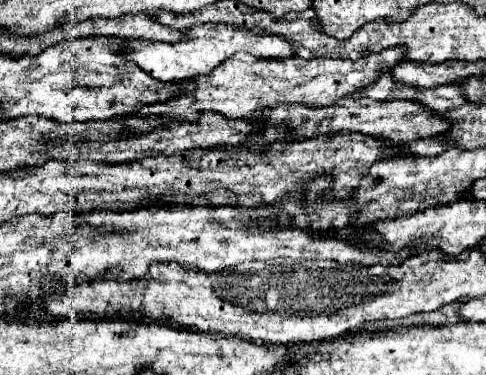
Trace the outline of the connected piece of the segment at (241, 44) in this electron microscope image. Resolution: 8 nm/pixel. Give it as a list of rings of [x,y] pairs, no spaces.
[[[194,24],[184,30],[180,42],[150,42],[150,40],[128,40],[122,54],[124,58],[136,62],[146,74],[160,82],[182,82],[196,80],[202,74],[212,72],[218,64],[230,58],[234,52],[248,50],[256,58],[288,58],[292,56],[288,42],[278,36],[256,36],[248,30],[232,30],[230,26],[212,26],[212,24]]]

